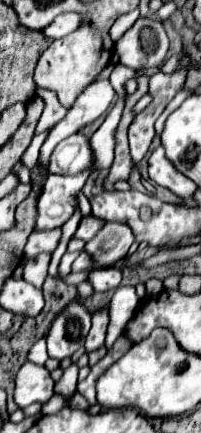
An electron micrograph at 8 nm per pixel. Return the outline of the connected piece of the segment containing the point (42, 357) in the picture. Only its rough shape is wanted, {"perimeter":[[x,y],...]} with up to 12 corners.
{"perimeter":[[45,339],[37,341],[29,351],[29,361],[45,365],[49,355]]}

